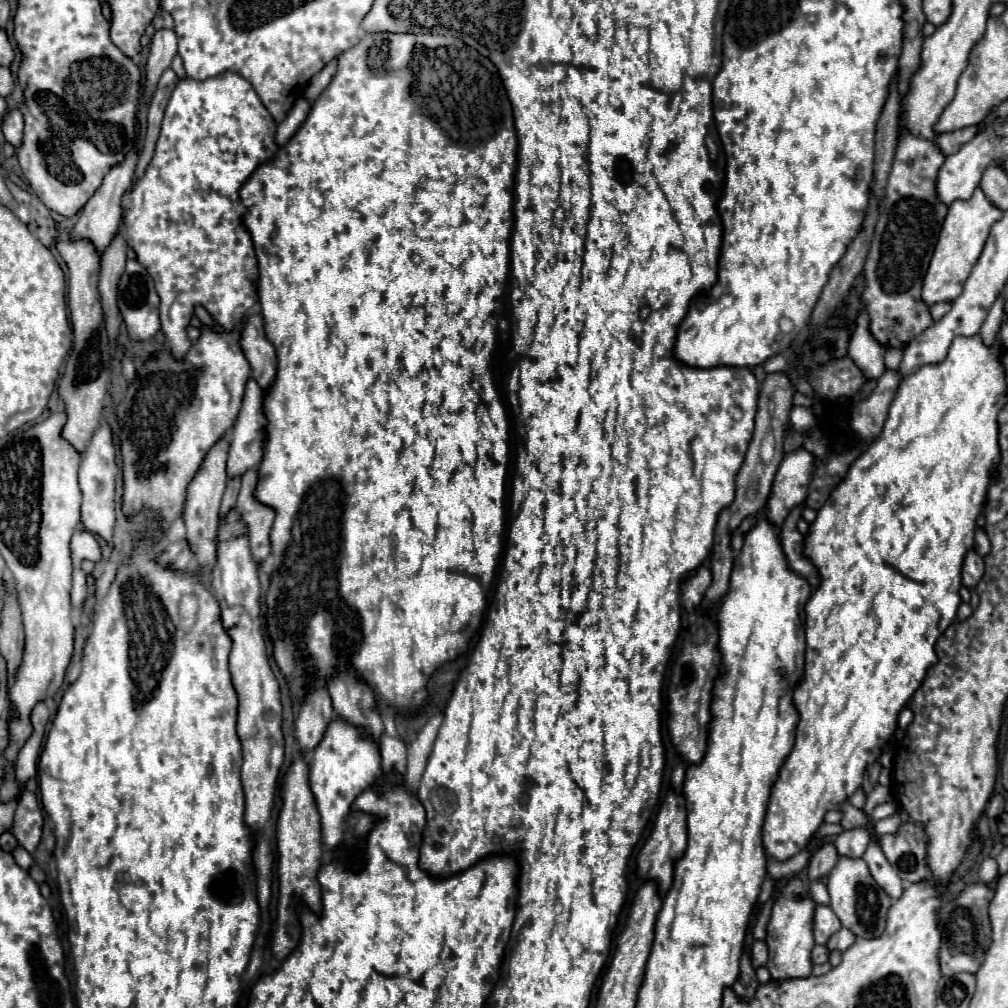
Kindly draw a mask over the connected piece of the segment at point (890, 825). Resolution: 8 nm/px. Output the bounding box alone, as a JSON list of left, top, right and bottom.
[874,814,900,838]

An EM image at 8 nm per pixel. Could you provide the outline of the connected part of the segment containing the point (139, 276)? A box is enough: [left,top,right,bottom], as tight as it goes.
[118,260,160,340]

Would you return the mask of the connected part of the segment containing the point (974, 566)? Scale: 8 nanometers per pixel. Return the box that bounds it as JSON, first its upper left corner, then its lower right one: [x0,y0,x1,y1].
[962,550,984,588]

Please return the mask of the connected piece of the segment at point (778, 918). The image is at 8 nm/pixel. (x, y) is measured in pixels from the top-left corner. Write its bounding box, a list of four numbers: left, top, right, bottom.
[768,878,816,980]

